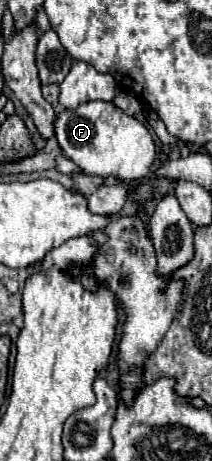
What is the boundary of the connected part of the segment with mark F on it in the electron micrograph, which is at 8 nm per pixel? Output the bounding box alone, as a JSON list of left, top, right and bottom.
[54,101,156,181]

